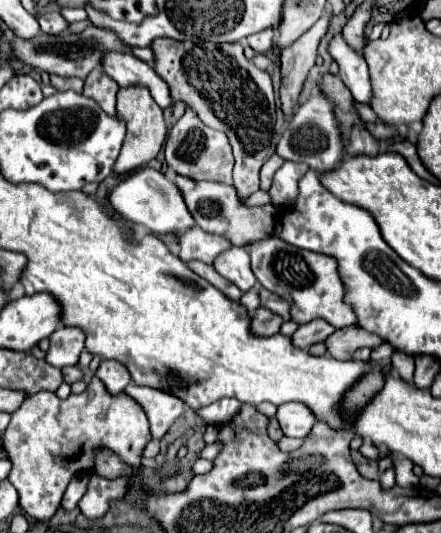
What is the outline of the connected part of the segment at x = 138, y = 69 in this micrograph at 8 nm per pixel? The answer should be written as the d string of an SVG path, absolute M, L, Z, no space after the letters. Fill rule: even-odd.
M116 51L104 53L102 71L108 73L108 77L112 77L120 87L140 83L150 89L154 101L156 99L170 99L168 87L156 75L156 71L148 63L136 59L132 53L116 53Z

